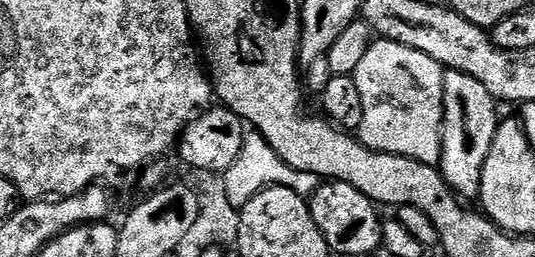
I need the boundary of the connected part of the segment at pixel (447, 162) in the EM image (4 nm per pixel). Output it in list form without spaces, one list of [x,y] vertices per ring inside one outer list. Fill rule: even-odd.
[[[445,70],[443,76],[443,128],[441,129],[441,160],[439,169],[447,184],[458,196],[473,200],[480,195],[483,164],[495,140],[499,115],[496,98],[467,72]],[[473,198],[473,199],[469,199]]]

